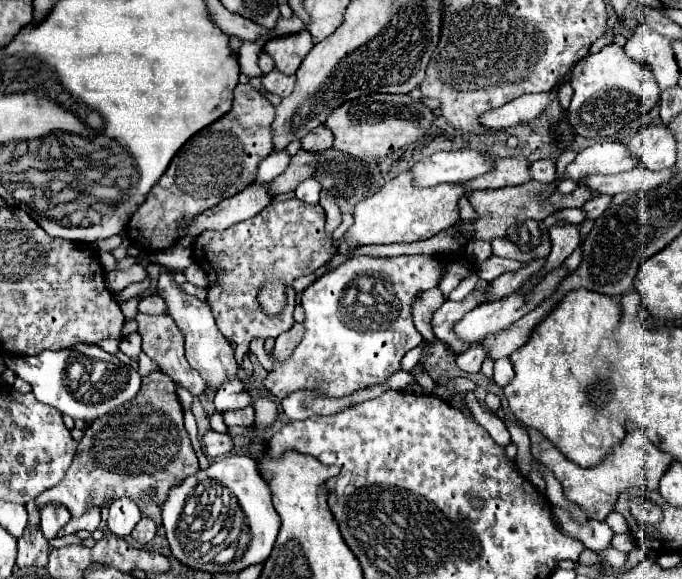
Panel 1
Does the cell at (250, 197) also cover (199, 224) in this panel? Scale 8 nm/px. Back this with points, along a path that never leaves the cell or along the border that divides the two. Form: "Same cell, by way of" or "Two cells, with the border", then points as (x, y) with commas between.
Same cell, by way of (200, 224)

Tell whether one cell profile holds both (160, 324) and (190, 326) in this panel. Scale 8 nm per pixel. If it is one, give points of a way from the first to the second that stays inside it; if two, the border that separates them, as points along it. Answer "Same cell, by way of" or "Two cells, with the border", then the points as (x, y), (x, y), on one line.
Two cells, with the border (168, 314), (174, 319), (175, 324), (178, 325), (179, 330), (184, 334), (185, 356), (190, 367), (200, 374), (201, 380), (205, 381), (207, 387)

